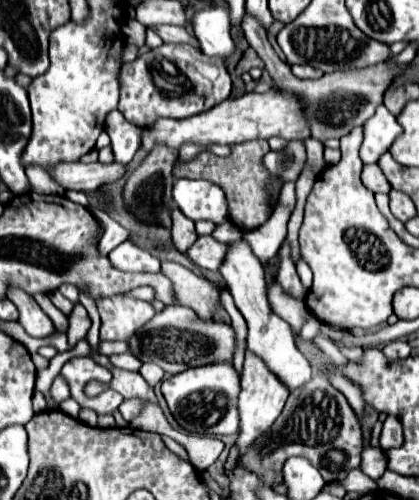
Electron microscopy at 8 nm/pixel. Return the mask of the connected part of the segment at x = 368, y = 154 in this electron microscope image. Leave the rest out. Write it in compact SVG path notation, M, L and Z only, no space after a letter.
M380 105L376 113L364 123L364 143L360 147L360 157L364 163L376 163L382 153L386 153L392 143L400 137L402 127L396 117Z

